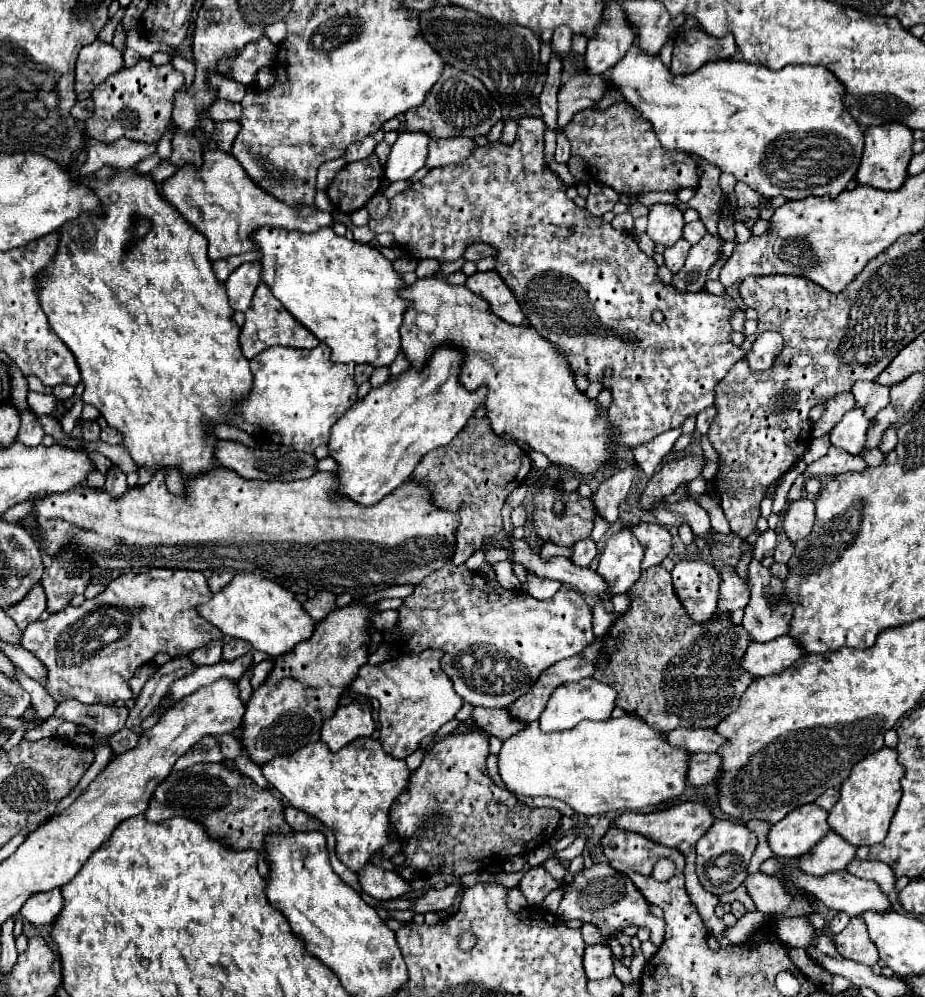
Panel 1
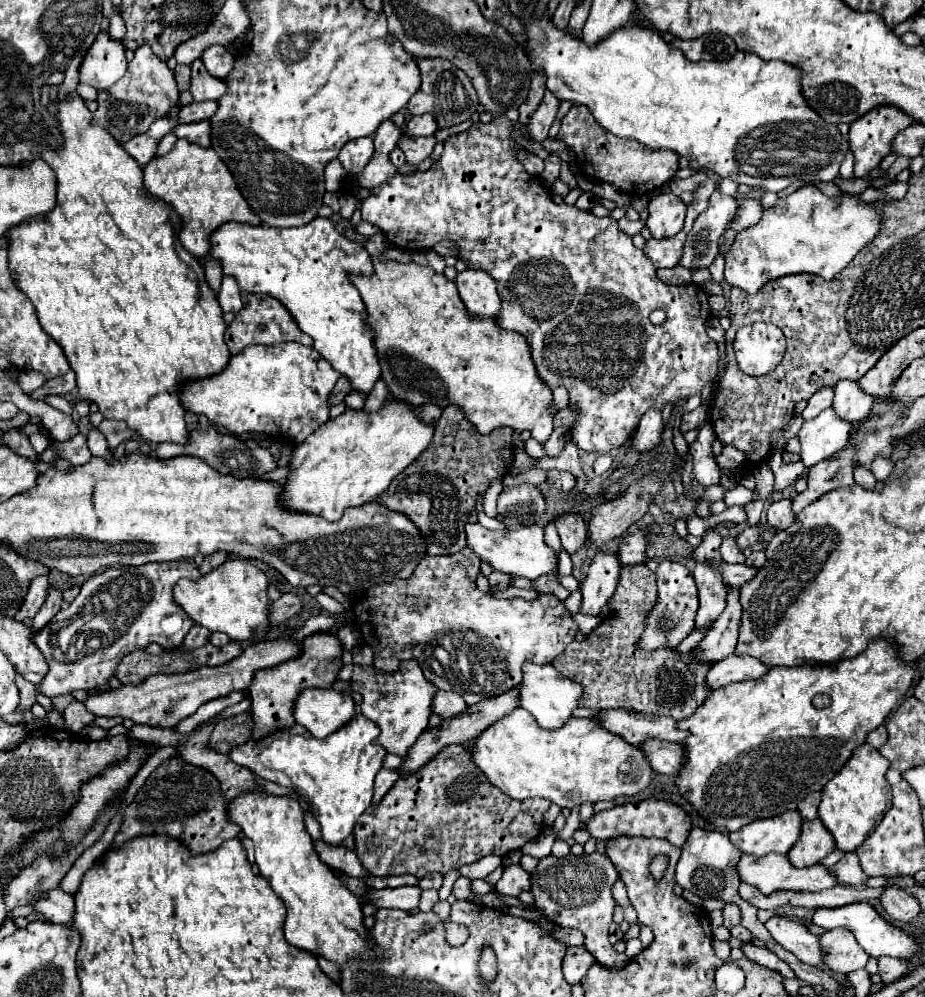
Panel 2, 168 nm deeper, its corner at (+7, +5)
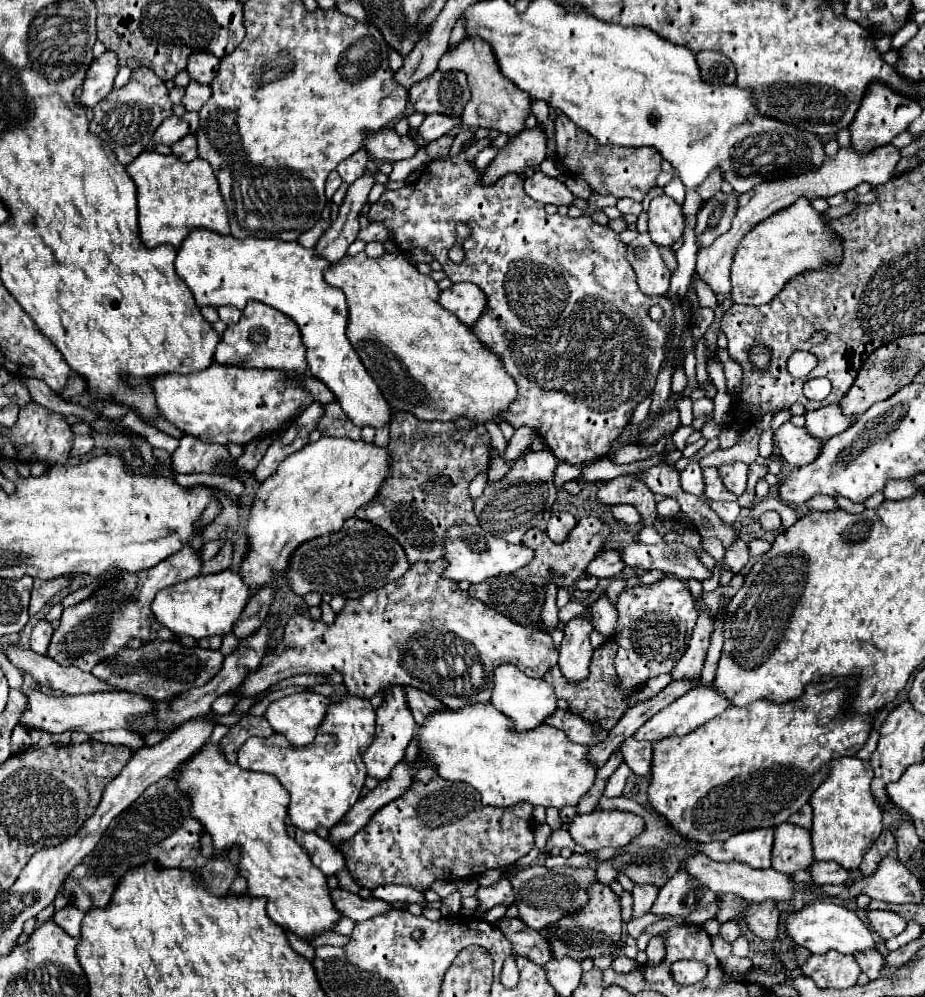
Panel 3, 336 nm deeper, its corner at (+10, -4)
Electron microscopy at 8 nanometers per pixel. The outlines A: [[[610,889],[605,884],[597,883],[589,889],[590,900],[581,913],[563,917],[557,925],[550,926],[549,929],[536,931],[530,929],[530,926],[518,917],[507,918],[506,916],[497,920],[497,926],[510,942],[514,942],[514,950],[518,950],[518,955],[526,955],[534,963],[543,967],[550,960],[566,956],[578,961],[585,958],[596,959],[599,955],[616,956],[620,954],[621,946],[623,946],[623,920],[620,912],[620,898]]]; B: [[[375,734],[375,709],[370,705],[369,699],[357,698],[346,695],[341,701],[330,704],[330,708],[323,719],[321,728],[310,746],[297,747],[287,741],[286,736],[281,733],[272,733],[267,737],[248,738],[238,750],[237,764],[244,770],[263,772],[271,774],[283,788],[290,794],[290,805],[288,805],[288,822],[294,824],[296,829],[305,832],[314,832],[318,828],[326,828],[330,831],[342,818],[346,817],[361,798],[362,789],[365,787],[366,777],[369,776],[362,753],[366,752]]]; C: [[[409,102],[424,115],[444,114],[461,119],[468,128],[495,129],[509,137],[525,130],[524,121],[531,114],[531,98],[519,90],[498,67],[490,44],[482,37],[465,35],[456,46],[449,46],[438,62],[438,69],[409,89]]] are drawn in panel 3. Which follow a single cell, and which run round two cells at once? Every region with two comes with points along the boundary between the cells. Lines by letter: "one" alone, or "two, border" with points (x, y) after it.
A: two, border (541, 931), (541, 934), (549, 943), (553, 958)
B: one
C: two, border (438, 69), (458, 69), (466, 77), (470, 96), (462, 108), (461, 118)

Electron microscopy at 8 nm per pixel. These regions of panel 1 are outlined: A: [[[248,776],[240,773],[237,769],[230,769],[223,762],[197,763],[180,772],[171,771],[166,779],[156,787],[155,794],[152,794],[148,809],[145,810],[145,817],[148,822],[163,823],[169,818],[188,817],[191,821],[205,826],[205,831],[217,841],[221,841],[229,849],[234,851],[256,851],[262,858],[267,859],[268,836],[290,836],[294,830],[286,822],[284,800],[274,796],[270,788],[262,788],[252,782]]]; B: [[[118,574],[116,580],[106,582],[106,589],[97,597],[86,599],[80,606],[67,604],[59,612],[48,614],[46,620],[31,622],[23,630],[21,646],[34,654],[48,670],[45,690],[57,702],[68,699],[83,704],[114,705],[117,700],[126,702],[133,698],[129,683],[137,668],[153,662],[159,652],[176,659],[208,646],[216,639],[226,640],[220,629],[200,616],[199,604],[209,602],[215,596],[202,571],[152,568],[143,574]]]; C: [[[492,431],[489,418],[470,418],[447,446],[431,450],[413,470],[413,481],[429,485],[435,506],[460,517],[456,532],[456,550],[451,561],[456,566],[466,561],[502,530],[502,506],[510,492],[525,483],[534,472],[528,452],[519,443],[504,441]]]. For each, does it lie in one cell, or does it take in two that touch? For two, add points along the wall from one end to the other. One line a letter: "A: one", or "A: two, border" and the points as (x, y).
A: one
B: one
C: one

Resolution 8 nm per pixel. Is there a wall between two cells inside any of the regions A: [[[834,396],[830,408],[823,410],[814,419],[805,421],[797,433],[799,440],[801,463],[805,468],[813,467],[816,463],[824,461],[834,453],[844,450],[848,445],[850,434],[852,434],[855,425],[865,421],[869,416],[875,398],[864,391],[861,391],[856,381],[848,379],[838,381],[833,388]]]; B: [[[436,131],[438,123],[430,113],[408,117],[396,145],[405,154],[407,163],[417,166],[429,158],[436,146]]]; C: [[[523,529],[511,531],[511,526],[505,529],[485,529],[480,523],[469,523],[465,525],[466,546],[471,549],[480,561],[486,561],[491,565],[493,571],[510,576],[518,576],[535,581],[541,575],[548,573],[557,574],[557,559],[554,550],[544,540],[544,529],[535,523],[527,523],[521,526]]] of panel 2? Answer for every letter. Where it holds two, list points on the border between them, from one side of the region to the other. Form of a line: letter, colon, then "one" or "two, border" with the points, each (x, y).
A: two, border (830, 408), (838, 416), (854, 425)
B: two, border (402, 134), (410, 137), (421, 135), (433, 136)
C: one

